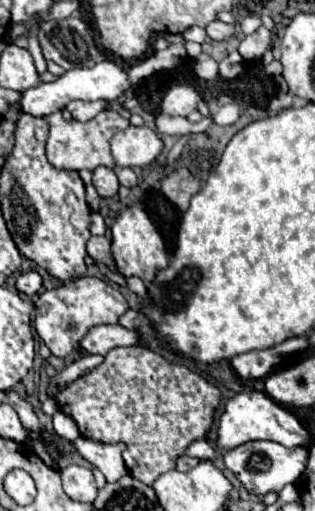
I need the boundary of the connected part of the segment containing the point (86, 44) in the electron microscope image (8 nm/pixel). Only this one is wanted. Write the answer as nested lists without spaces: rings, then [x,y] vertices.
[[[66,18],[66,20],[48,20],[42,22],[38,28],[38,42],[42,46],[42,54],[48,62],[48,72],[54,76],[62,76],[66,70],[74,70],[74,66],[94,66],[96,62],[104,60],[104,56],[98,52],[92,30],[80,20],[80,18]]]

